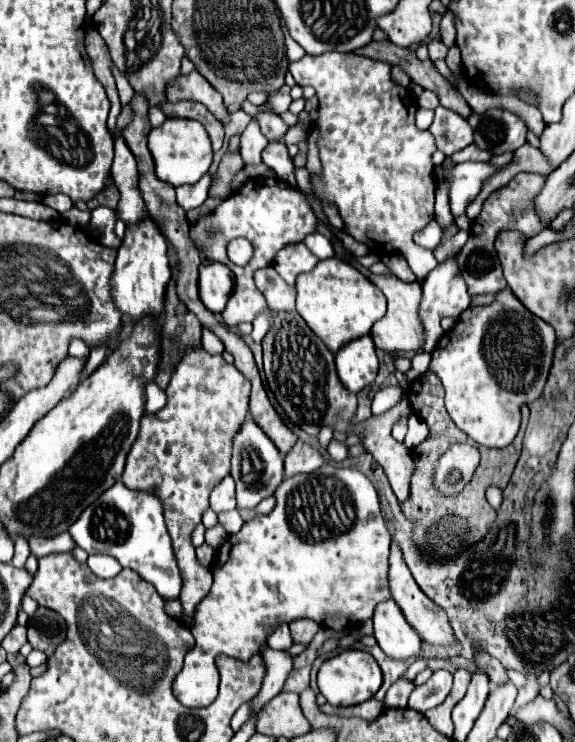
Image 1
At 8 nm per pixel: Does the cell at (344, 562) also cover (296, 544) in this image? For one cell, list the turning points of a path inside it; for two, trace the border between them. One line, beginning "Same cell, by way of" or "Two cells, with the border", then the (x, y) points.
Same cell, by way of (320, 563)

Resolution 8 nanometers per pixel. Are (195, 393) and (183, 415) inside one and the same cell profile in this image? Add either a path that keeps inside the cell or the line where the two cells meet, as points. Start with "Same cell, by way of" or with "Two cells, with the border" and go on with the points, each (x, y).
Same cell, by way of (187, 415)

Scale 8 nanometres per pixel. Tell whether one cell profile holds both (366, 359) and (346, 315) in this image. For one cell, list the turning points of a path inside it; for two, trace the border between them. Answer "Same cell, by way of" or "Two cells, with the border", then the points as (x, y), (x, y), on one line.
Two cells, with the border (334, 353), (337, 353), (339, 348), (348, 344), (351, 340), (369, 335)

